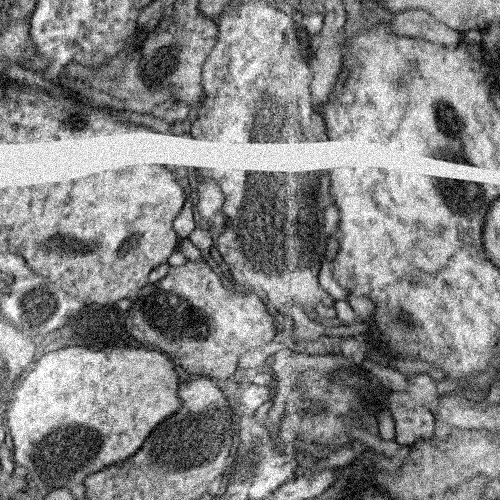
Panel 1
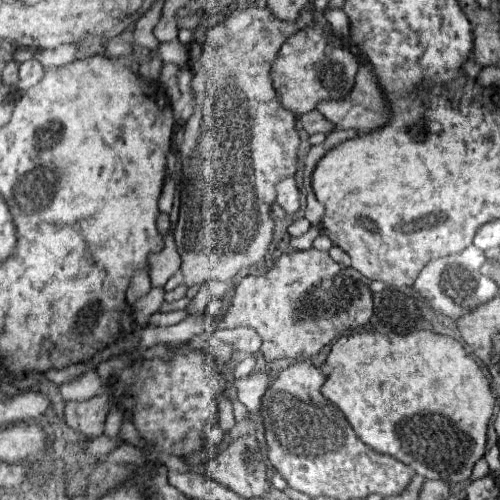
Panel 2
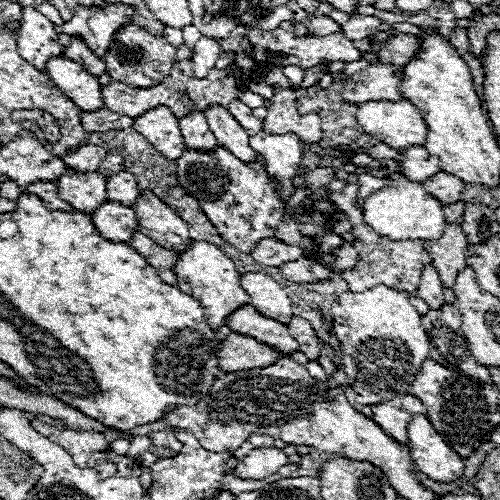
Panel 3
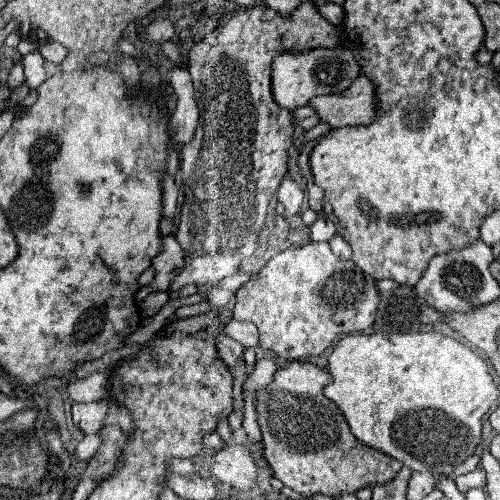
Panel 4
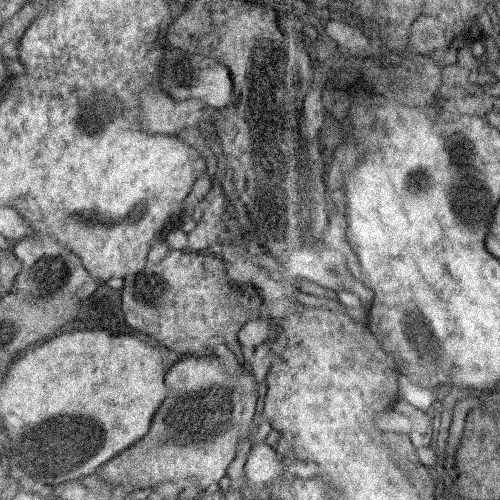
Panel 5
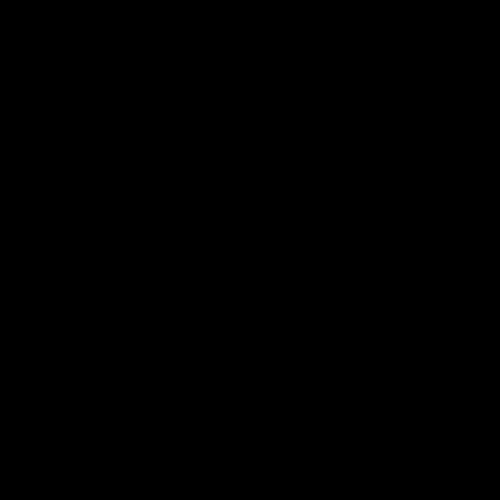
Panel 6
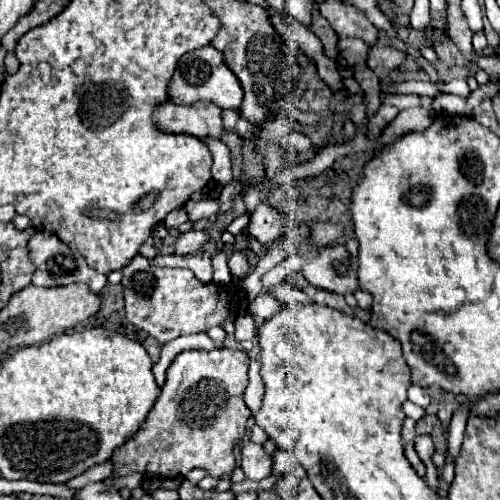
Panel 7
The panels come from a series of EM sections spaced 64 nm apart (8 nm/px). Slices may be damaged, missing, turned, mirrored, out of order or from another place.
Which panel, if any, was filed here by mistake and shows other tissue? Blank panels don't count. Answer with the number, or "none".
3

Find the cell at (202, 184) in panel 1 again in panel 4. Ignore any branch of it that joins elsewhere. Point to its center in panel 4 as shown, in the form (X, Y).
(292, 199)

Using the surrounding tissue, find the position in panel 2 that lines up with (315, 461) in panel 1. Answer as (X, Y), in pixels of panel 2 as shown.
(184, 458)

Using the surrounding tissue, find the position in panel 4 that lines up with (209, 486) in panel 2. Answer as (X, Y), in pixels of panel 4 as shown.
(206, 484)

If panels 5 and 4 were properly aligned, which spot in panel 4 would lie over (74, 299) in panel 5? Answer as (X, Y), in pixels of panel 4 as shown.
(434, 302)

